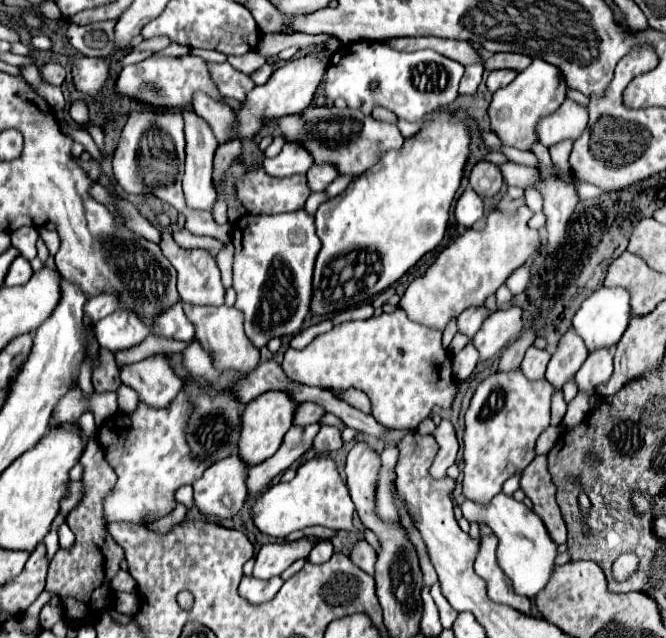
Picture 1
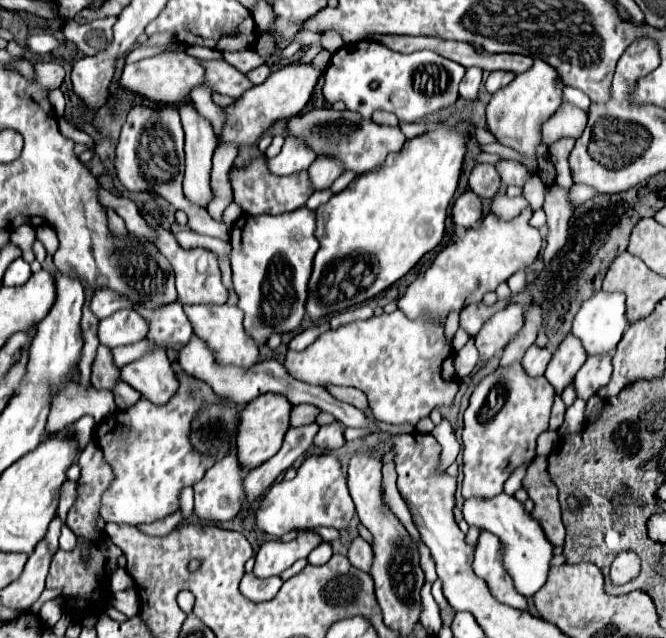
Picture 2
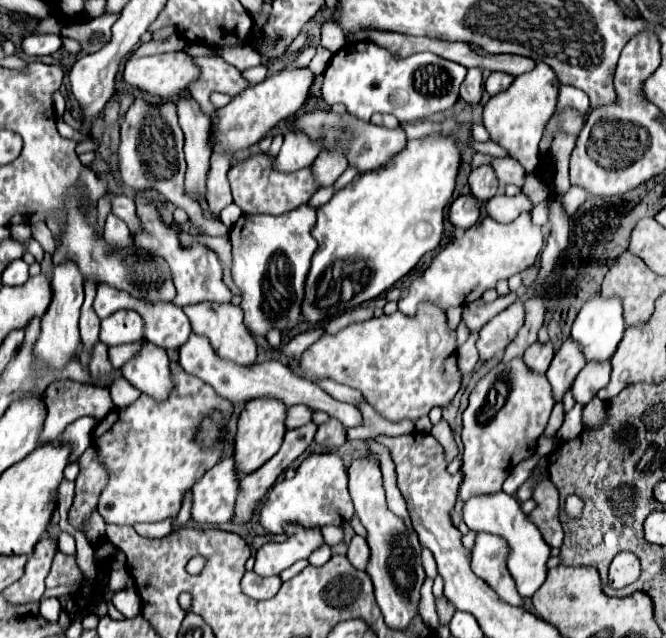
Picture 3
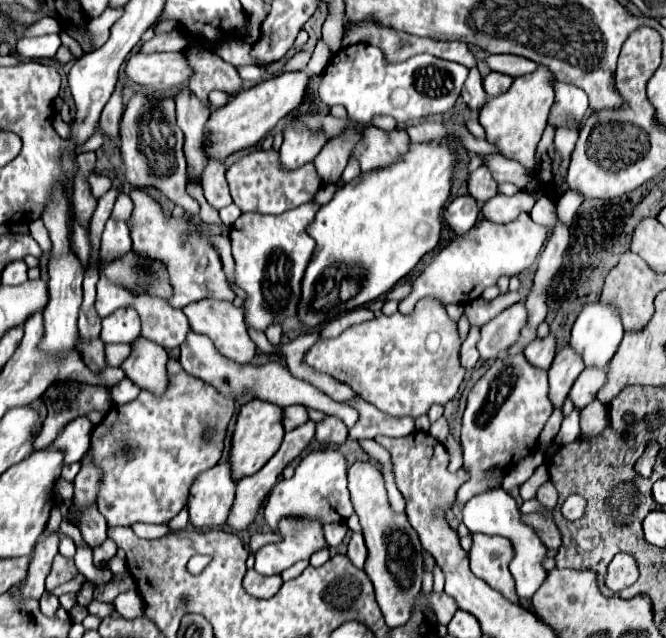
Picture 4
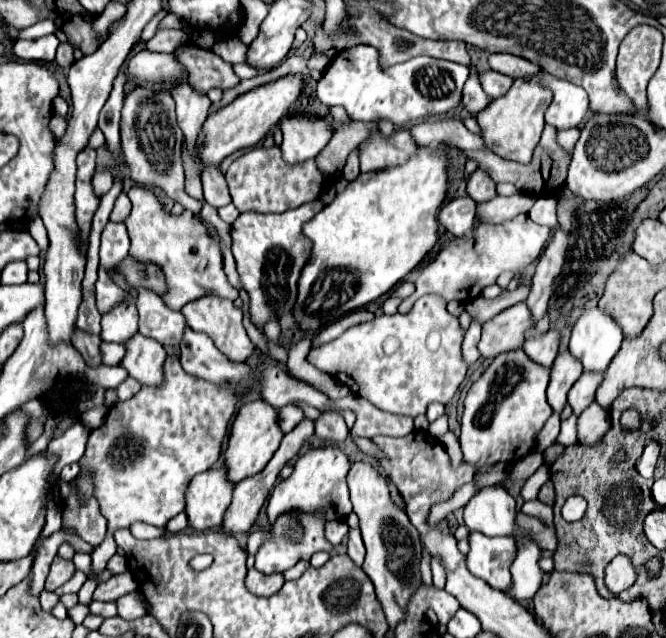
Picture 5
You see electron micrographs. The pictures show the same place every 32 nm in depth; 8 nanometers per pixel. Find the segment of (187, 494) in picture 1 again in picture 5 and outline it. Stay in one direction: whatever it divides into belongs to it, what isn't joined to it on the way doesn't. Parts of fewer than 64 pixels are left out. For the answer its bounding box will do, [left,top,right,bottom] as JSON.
[166,511,187,533]

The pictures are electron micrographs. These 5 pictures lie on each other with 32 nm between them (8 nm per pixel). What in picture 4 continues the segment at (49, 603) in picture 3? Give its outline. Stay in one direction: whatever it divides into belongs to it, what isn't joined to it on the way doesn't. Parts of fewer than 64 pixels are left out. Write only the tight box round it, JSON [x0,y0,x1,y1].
[40,594,60,616]

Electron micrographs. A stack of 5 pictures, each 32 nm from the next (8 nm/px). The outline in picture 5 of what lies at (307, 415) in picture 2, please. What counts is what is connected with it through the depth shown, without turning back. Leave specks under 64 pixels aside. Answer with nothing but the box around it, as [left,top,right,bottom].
[278,404,304,434]

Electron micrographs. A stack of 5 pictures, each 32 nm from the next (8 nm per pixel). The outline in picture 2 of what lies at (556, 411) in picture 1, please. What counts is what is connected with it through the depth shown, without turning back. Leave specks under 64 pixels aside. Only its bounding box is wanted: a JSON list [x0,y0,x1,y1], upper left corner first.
[548,396,566,430]

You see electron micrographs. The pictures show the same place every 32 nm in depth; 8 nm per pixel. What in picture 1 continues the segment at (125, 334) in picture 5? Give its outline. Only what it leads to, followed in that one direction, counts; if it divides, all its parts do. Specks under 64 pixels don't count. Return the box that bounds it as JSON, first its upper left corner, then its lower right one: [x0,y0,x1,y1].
[94,310,148,352]

